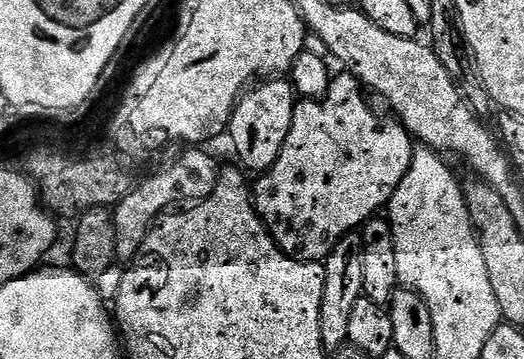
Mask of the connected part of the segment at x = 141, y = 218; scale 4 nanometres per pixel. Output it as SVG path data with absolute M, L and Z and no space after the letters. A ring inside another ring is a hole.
M189 147L186 150L181 161L159 170L158 173L151 174L146 181L138 180L133 190L112 210L117 236L117 256L122 262L132 262L143 247L149 230L157 224L162 214L182 203L205 201L215 191L219 172L216 159L211 154L204 153L204 148L201 147ZM180 201L185 202L180 203Z

